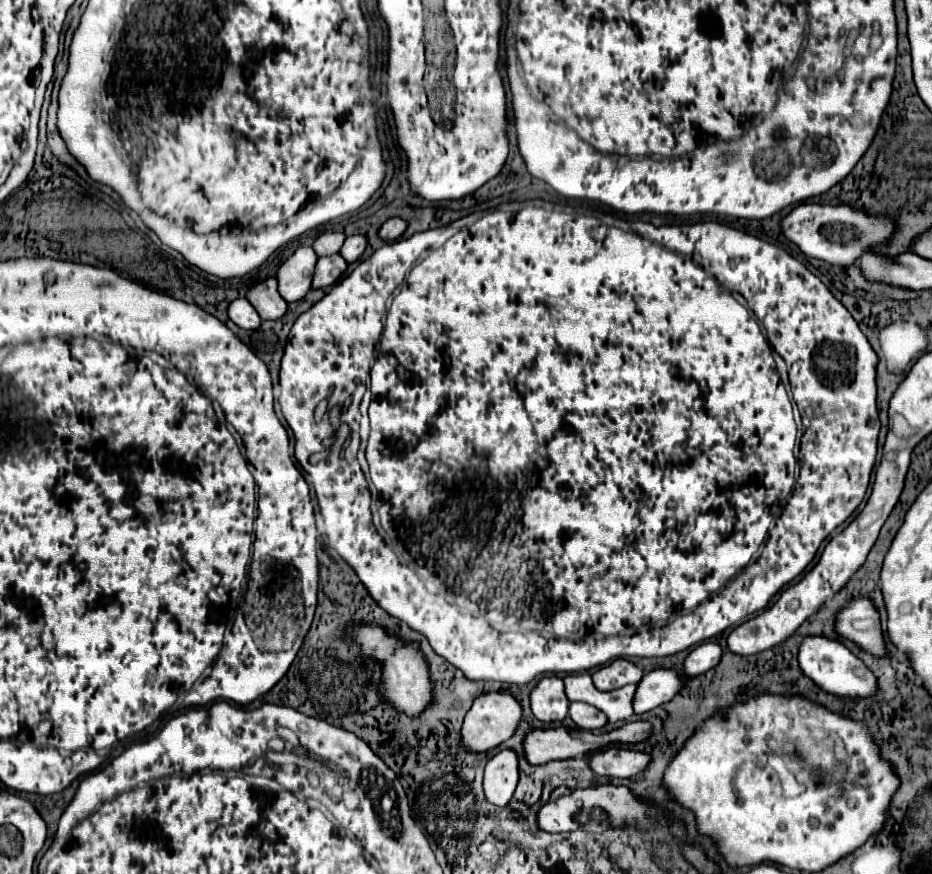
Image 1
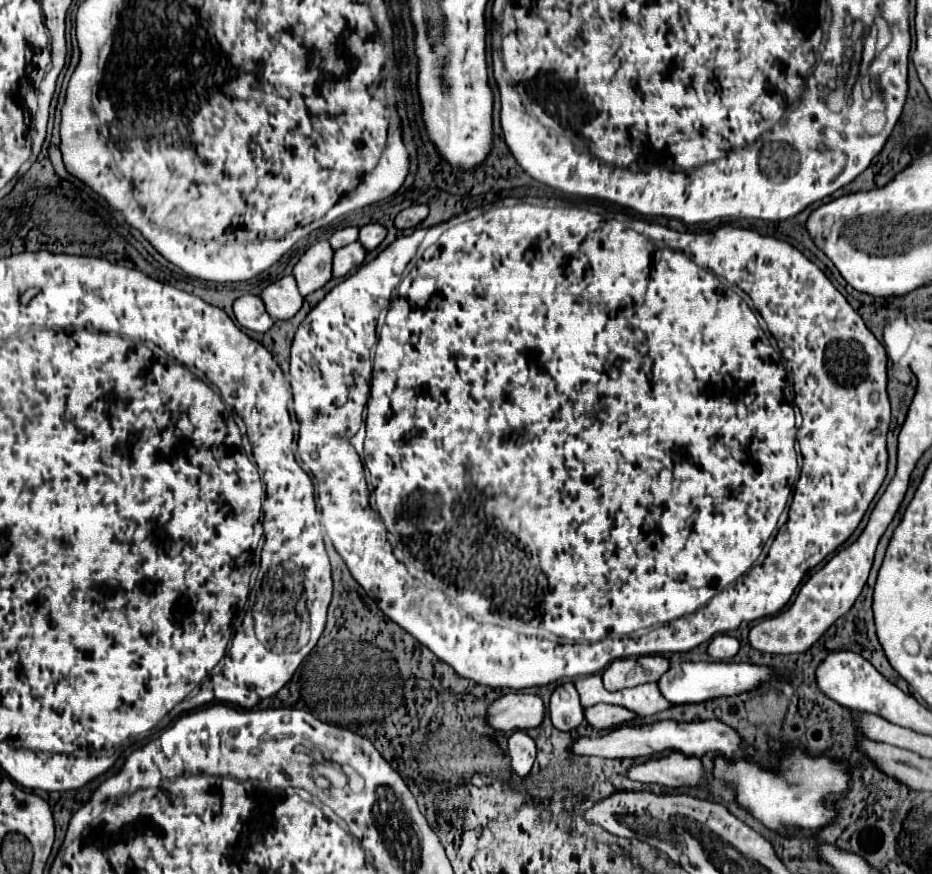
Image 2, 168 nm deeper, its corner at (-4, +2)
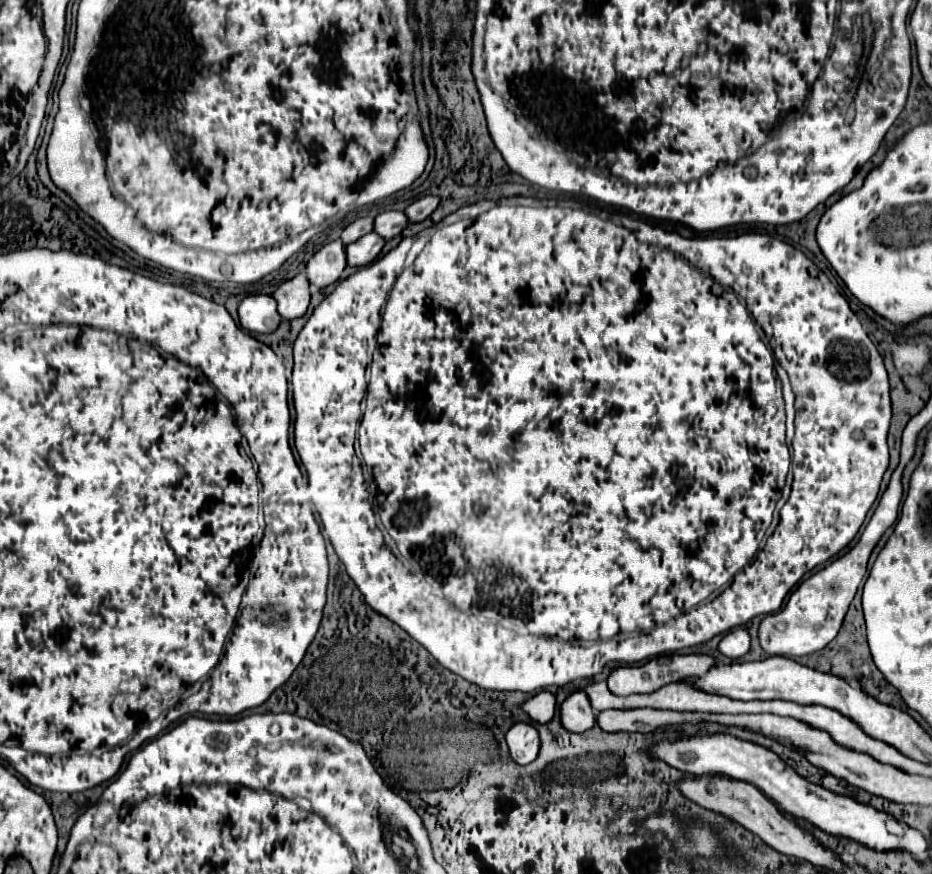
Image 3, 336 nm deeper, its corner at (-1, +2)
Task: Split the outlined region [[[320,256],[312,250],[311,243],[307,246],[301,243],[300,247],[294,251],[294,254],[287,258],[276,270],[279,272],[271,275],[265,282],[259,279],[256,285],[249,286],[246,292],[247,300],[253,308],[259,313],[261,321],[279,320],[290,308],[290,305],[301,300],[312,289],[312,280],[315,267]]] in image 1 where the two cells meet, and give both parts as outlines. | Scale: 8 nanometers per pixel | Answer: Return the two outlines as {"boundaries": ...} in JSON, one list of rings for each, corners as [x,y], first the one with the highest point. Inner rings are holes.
{"boundaries":[[[[301,243],[294,254],[287,258],[276,270],[278,290],[289,305],[301,300],[312,289],[315,267],[320,256],[312,250],[311,243]]],[[[274,275],[265,282],[259,279],[256,285],[249,286],[246,297],[259,313],[261,321],[279,320],[290,308],[289,303],[279,294],[278,280]]]]}

